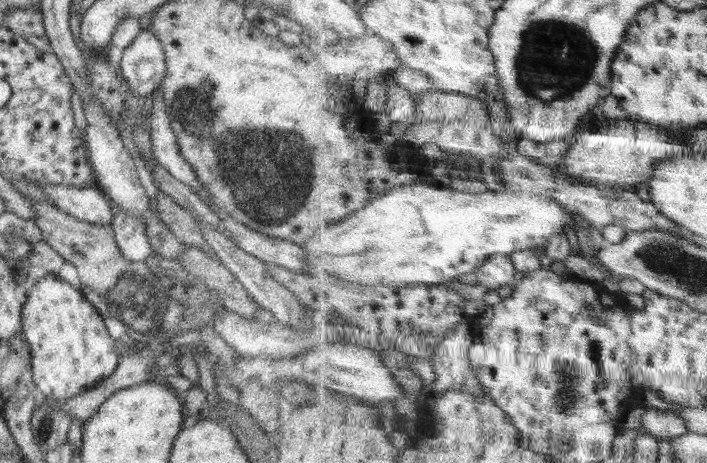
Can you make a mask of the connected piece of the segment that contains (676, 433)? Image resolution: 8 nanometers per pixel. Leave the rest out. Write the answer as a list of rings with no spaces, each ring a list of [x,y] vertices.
[[[645,408],[644,427],[659,438],[676,439],[689,433],[689,424],[676,412]]]

